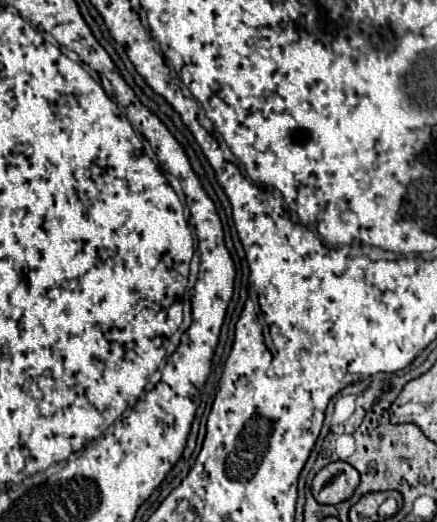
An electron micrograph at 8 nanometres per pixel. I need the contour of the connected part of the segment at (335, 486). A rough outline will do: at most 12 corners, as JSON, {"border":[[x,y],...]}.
{"border":[[330,462],[312,482],[318,504],[352,496],[360,474],[346,462]]}

